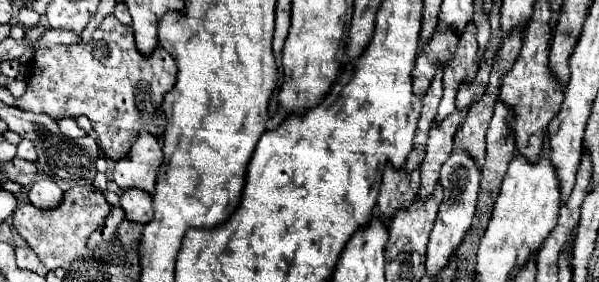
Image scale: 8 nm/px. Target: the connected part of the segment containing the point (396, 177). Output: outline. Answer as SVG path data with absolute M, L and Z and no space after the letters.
M391 163L385 167L383 183L377 199L379 215L385 215L385 219L393 217L393 211L401 207L401 203L409 203L419 191L419 167L407 173L403 167L395 169Z

